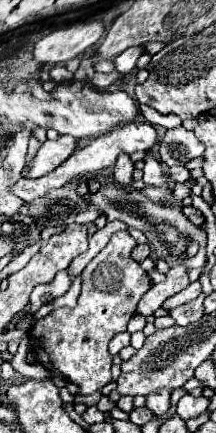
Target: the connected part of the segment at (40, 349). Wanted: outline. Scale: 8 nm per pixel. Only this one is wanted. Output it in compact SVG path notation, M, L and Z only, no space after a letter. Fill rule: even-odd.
M128 231L112 235L108 245L82 271L82 293L74 309L54 309L44 319L36 321L30 331L30 347L50 373L60 375L78 387L78 395L90 395L110 383L112 355L108 343L114 333L126 331L130 317L136 313L138 301L150 289L150 277L132 259L132 249L138 241Z

